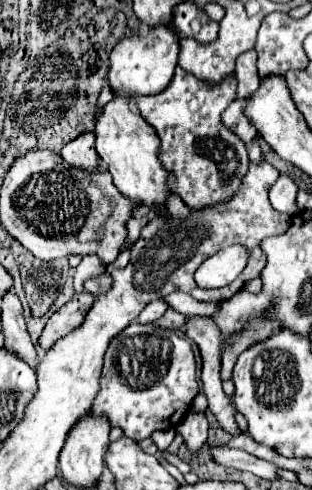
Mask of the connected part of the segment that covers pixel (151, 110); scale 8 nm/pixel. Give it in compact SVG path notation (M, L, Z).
M177 67L165 91L151 97L137 97L141 117L161 137L161 163L173 173L171 187L191 209L205 209L233 199L249 167L245 145L219 117L235 99L235 87L235 77L229 77L215 89L209 89L191 73Z

